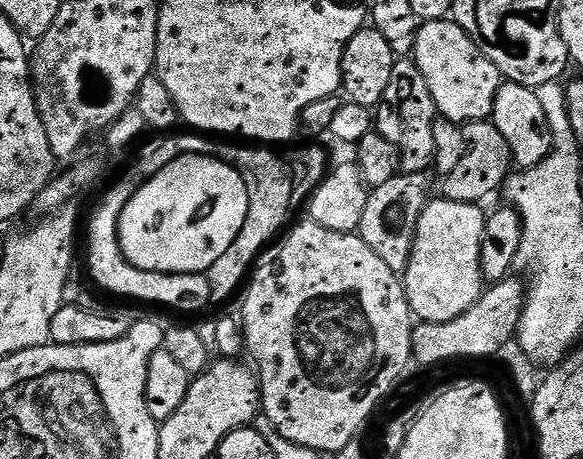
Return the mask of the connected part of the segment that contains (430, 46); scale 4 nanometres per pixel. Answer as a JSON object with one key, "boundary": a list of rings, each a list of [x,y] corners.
{"boundary":[[[450,18],[429,20],[420,26],[413,62],[421,69],[436,112],[442,118],[462,125],[486,120],[494,112],[495,98],[501,86],[497,65],[493,65],[491,55],[469,32]]]}

